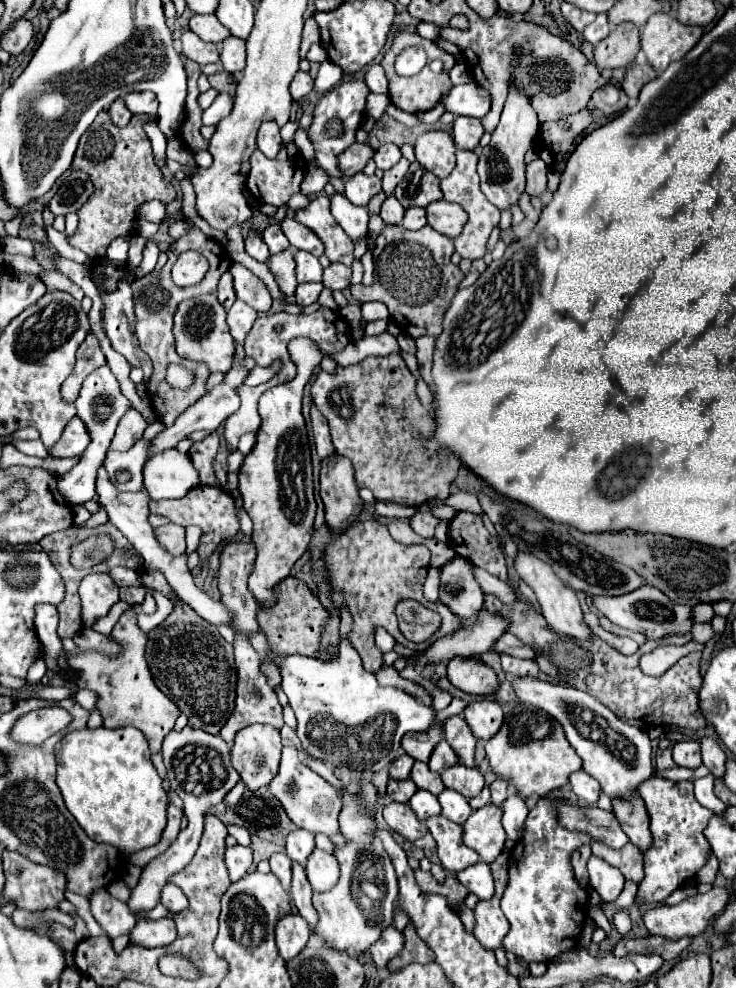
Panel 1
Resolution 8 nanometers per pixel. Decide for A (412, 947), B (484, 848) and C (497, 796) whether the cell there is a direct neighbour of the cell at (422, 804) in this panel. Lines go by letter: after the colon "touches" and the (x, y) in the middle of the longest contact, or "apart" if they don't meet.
A: apart
B: apart
C: apart

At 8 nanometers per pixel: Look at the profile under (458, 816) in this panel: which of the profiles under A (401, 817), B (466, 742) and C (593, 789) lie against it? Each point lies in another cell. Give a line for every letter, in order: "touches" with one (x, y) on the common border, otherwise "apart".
A: apart
B: apart
C: apart

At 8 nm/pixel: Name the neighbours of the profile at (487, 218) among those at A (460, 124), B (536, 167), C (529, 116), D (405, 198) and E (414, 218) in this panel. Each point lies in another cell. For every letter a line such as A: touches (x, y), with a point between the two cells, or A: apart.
A: touches (464, 149)
B: apart
C: touches (481, 190)
D: touches (440, 189)
E: apart

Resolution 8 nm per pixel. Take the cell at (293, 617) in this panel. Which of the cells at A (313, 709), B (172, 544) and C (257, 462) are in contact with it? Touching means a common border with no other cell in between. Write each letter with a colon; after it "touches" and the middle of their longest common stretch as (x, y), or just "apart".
A: touches (282, 653)
B: apart
C: touches (277, 595)

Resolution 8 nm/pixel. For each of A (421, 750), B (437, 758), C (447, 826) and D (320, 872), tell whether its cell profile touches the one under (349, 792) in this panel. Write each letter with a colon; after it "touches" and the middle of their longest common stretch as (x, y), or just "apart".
A: apart
B: apart
C: apart
D: touches (338, 877)

